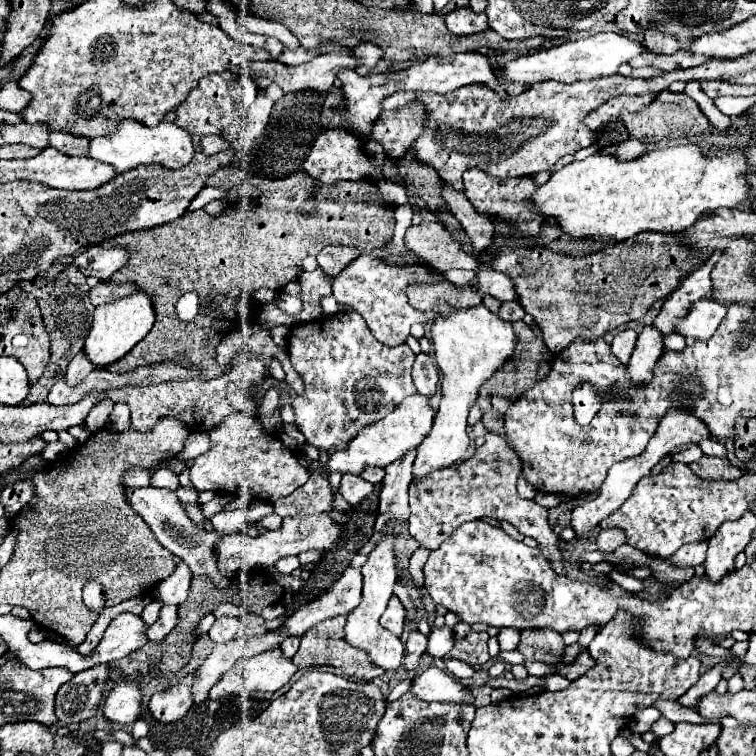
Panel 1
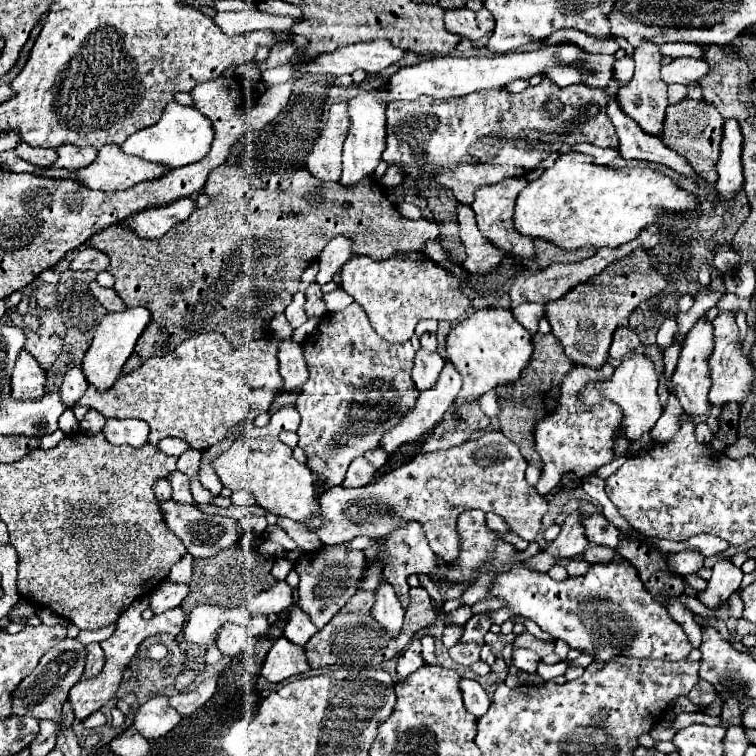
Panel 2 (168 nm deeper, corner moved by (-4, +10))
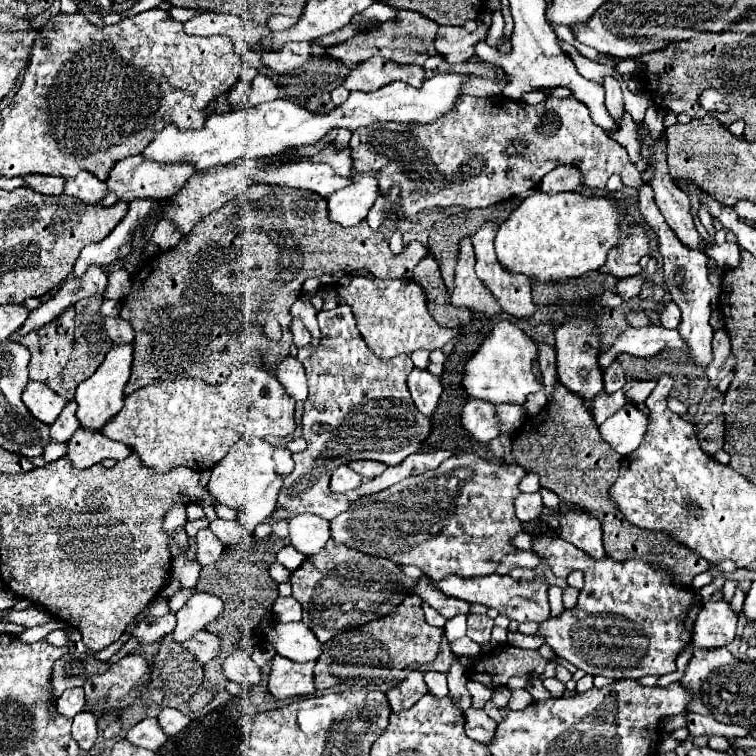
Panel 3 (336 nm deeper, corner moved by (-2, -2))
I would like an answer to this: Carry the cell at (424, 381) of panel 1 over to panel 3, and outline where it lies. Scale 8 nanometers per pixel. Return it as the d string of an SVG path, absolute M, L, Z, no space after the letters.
M415 368L409 376L407 376L407 386L411 392L411 398L415 402L415 406L419 408L419 412L423 412L425 416L433 416L441 398L441 382L439 378L435 378L429 370L419 370Z

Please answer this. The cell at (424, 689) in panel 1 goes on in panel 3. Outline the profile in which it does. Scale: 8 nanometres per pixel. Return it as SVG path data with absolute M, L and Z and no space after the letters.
M469 708L465 712L465 732L469 738L473 738L481 744L489 744L489 742L493 742L495 728L497 728L497 724L485 714L485 710Z

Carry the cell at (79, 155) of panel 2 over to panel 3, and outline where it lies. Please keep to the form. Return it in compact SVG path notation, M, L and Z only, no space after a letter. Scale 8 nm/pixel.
M79 172L77 178L67 180L65 194L71 194L73 198L79 198L85 204L99 206L101 200L109 194L109 190L107 190L107 184L101 182L99 178L95 178L93 174Z

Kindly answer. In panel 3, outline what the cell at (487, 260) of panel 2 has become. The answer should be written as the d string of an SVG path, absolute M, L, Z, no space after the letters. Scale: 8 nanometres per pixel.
M471 238L461 240L461 252L459 252L457 268L455 268L455 290L451 294L451 304L469 308L491 320L497 318L501 312L491 292L475 276L475 252L473 252Z

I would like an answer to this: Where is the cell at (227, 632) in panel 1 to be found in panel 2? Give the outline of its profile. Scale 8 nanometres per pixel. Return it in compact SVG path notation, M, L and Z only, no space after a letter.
M225 622L219 628L217 636L217 646L223 654L227 656L237 656L249 646L249 636L245 632L245 626L235 624L235 622Z

